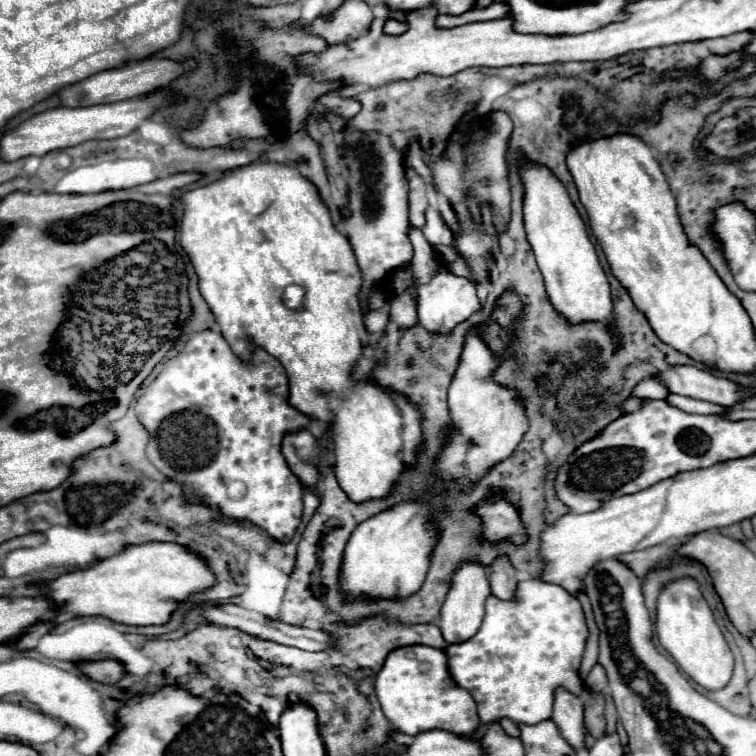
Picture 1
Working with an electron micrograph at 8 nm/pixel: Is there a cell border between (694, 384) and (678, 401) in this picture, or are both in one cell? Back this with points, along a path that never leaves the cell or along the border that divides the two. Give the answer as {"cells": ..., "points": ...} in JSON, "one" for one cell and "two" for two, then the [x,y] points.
{"cells":"two","points":[[669,393],[677,393],[686,397],[709,401],[725,408]]}

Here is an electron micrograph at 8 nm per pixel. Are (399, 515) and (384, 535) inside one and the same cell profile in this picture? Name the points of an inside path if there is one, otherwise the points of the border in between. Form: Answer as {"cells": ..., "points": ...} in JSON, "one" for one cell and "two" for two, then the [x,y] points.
{"cells":"one","points":[[394,526]]}

